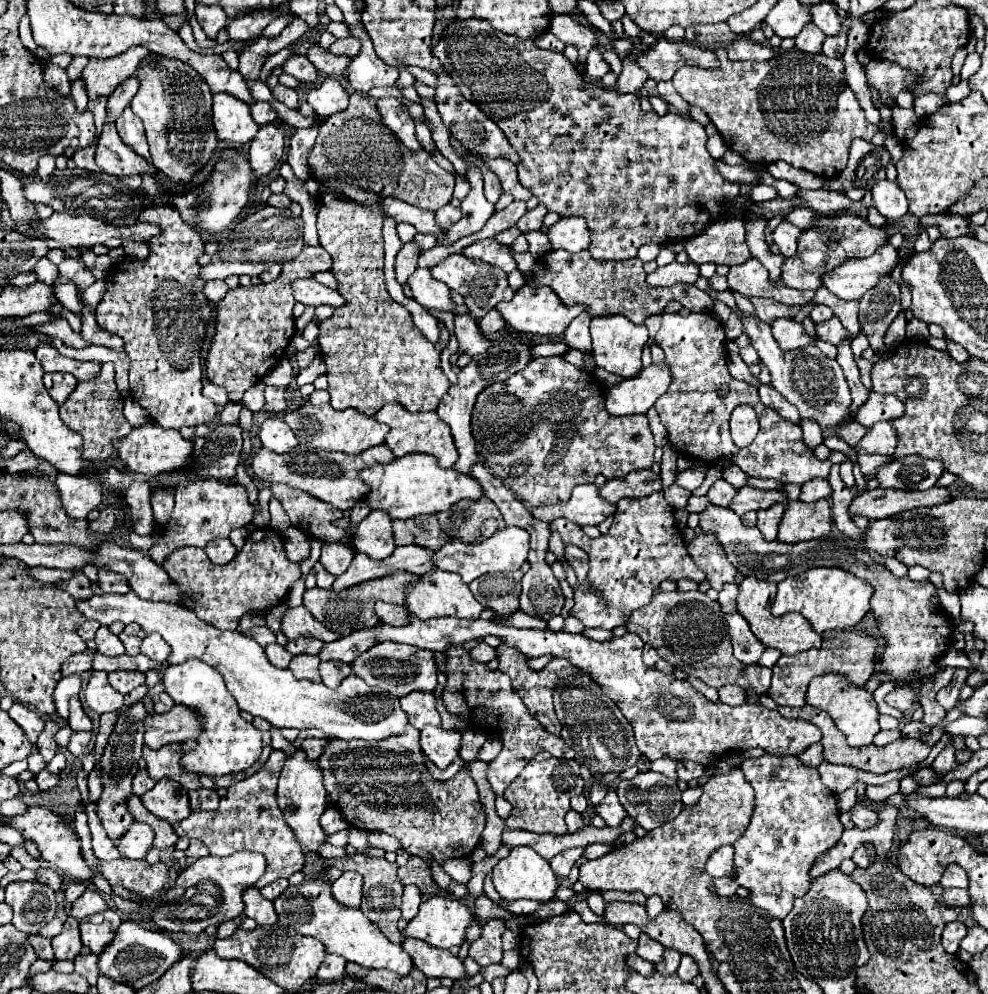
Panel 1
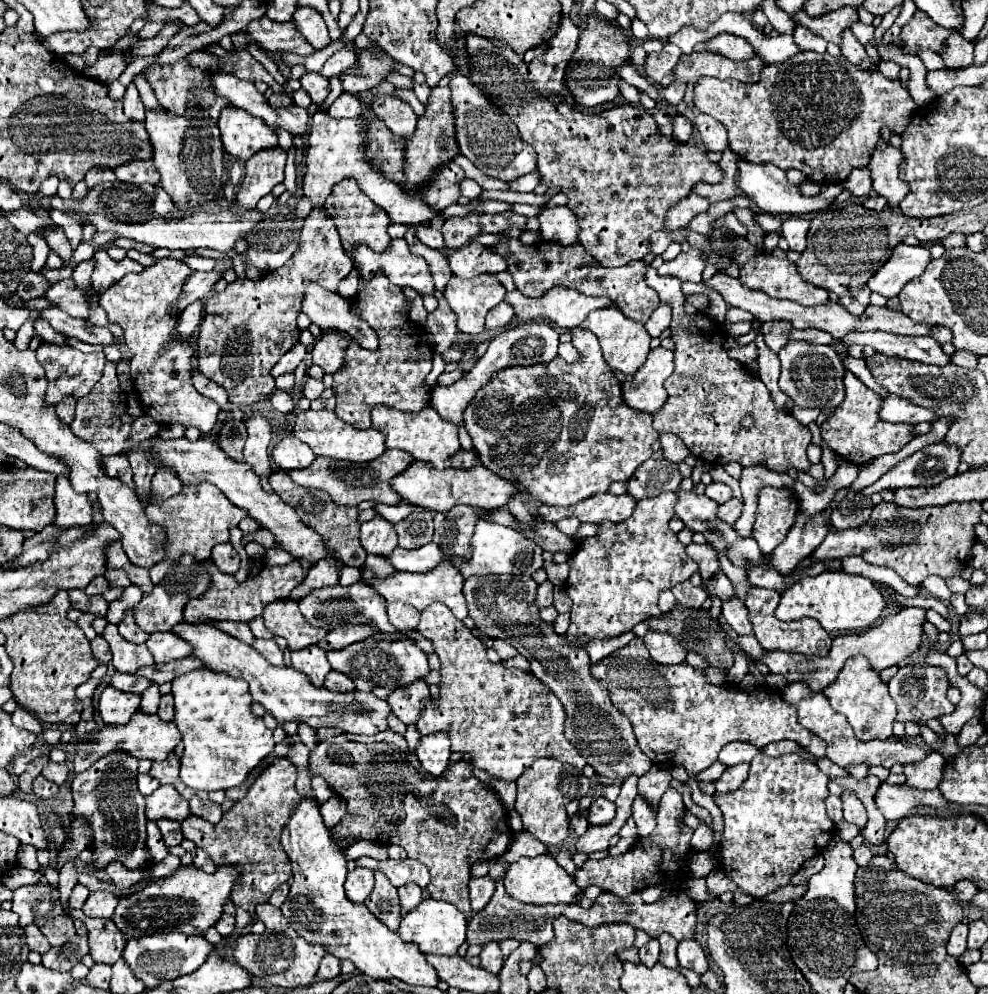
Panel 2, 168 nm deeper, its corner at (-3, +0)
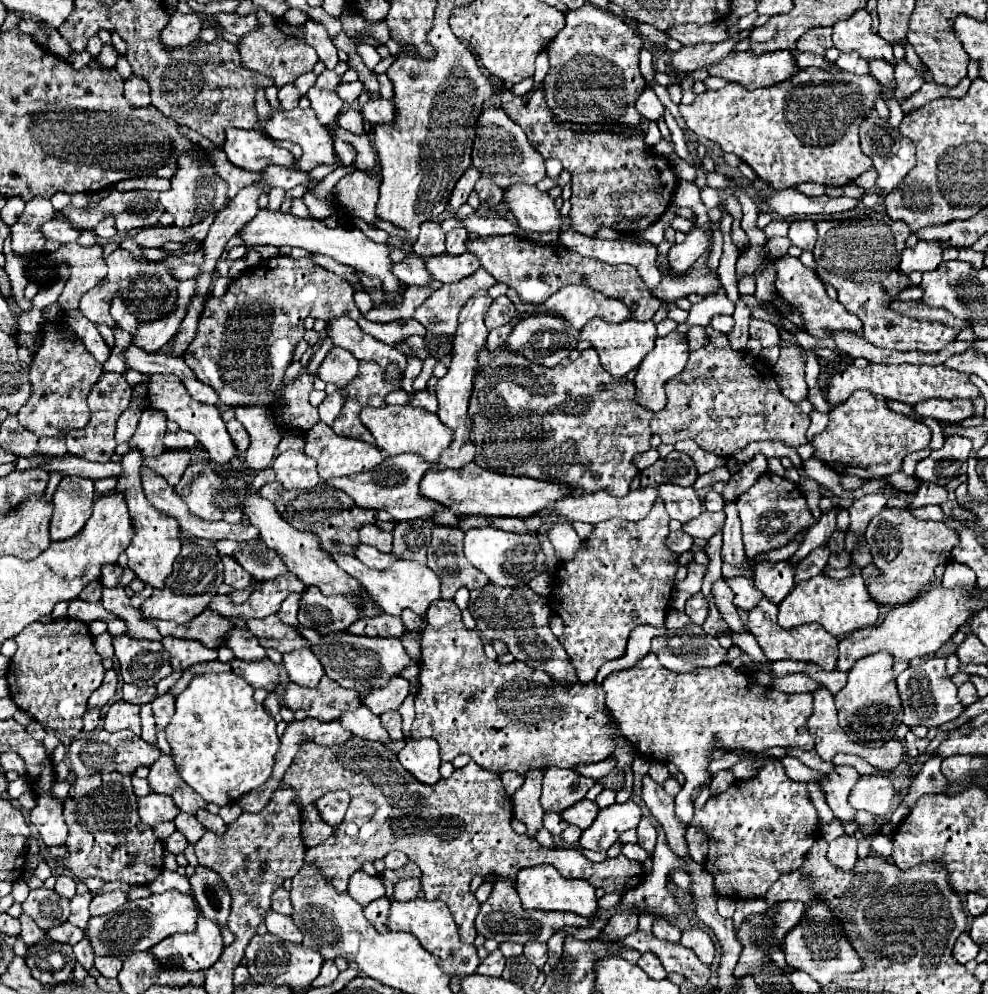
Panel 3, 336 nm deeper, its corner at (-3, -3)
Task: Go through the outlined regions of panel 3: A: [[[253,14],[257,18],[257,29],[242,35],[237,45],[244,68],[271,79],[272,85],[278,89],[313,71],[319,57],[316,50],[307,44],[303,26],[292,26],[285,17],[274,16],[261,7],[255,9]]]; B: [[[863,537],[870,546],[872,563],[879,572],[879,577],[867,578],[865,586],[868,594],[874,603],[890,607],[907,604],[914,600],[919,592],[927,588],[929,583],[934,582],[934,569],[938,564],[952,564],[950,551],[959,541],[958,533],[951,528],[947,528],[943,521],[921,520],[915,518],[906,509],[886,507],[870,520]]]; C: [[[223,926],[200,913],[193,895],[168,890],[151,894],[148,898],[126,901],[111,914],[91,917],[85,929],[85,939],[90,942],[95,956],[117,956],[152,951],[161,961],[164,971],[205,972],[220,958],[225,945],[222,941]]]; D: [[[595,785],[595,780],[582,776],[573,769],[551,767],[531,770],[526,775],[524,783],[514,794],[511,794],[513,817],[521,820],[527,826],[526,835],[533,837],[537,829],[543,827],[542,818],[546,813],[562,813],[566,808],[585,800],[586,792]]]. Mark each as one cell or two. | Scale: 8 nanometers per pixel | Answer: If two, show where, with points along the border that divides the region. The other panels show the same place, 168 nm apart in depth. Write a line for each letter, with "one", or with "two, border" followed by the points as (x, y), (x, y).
A: one
B: one
C: two, border (199, 912), (196, 916), (195, 927), (191, 931), (172, 934), (158, 942), (151, 950)
D: two, border (544, 769), (539, 799), (541, 807), (545, 811)

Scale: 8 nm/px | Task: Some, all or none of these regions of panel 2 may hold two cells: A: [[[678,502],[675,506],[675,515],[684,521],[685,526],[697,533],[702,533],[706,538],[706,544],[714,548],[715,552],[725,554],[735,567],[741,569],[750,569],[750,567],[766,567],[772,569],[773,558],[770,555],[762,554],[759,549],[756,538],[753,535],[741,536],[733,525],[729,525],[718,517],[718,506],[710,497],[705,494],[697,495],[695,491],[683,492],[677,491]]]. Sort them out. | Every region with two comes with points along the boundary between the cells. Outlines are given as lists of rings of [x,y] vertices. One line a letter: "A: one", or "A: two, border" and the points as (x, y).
A: one

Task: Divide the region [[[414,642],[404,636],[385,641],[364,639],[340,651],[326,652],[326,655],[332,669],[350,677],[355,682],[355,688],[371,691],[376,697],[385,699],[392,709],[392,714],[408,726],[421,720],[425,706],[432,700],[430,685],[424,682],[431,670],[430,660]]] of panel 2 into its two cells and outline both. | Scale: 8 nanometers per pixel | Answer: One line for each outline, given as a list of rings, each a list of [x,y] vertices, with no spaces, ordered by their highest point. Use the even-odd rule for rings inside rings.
[[[404,636],[385,641],[364,639],[364,641],[340,649],[340,651],[326,652],[326,655],[332,669],[350,677],[355,682],[355,688],[371,691],[376,694],[376,697],[386,699],[387,695],[396,689],[407,687],[407,685],[418,681],[424,682],[424,678],[430,673],[430,660],[414,642]]]
[[[418,681],[389,693],[385,701],[389,703],[392,714],[408,726],[421,720],[425,706],[432,700],[430,694],[430,685]]]

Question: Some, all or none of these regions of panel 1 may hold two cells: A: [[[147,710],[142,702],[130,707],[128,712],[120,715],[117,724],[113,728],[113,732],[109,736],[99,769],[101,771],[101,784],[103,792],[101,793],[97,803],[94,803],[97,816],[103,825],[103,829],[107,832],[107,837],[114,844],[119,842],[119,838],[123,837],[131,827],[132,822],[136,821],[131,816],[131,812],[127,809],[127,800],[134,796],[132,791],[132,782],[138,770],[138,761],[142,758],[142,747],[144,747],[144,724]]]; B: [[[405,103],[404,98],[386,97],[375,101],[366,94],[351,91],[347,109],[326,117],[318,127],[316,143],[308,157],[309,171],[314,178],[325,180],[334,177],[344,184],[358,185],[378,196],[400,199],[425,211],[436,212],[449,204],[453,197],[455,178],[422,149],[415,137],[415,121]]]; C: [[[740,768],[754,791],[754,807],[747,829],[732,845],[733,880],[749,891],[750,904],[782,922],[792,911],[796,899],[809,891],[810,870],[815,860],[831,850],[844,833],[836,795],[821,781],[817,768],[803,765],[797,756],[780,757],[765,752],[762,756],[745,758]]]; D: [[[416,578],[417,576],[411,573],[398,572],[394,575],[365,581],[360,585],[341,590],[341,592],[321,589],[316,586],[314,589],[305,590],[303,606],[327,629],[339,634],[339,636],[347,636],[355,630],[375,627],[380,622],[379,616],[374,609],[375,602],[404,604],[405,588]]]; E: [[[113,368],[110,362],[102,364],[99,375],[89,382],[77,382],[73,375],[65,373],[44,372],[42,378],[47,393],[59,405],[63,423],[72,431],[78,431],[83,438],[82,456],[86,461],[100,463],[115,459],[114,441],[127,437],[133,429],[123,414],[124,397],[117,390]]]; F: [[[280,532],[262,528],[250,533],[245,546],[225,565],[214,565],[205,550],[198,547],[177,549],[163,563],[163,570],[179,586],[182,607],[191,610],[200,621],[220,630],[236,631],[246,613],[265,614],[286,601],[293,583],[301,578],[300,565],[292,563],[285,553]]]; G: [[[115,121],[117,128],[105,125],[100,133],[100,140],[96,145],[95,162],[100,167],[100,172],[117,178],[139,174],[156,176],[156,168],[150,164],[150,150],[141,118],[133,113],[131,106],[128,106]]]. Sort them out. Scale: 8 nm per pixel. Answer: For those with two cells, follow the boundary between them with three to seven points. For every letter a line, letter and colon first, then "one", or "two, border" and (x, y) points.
A: one
B: two, border (376, 101), (376, 109), (382, 122), (411, 151), (421, 149)
C: one
D: one
E: two, border (78, 382), (69, 394), (60, 406)
F: one
G: two, border (116, 128), (117, 135), (136, 153), (143, 156), (149, 162)

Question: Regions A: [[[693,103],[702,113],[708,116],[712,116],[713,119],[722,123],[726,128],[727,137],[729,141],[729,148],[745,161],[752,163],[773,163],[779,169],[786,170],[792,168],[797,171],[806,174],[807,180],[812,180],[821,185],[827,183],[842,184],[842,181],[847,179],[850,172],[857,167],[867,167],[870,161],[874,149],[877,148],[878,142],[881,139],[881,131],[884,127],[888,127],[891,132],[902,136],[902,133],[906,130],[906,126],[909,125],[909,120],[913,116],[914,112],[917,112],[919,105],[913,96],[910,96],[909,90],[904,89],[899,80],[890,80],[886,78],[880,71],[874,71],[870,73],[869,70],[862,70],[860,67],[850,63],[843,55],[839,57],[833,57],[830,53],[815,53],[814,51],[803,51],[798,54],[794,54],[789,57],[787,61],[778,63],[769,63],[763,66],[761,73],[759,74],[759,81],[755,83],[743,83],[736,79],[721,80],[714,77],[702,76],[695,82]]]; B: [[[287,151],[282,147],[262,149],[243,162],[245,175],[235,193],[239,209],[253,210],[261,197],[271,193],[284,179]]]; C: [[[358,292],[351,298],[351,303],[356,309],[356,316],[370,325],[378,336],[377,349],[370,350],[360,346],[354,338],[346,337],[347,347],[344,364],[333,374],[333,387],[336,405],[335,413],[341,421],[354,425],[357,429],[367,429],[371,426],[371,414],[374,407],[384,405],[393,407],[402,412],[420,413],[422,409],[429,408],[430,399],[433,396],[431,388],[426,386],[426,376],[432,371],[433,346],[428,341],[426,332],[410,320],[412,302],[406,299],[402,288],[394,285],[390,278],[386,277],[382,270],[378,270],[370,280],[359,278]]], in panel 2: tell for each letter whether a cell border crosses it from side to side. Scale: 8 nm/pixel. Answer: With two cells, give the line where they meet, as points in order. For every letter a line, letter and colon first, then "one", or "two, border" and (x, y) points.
A: one
B: one
C: one

